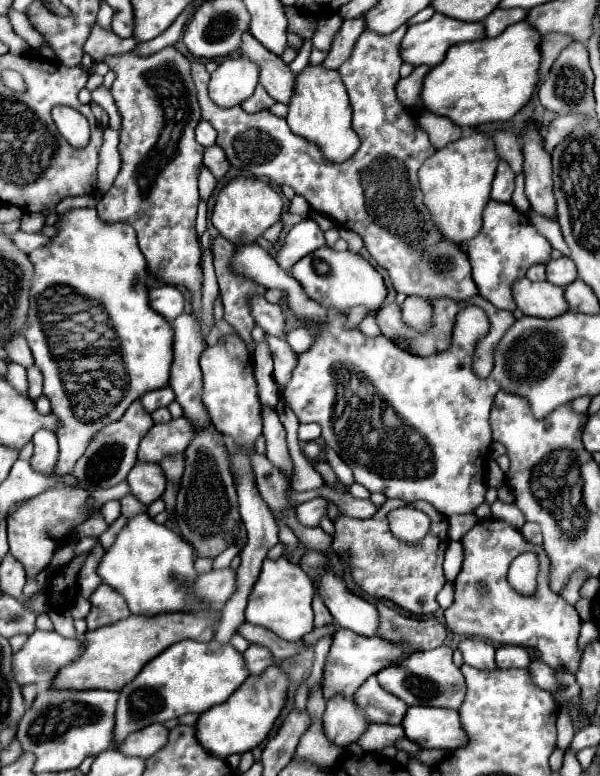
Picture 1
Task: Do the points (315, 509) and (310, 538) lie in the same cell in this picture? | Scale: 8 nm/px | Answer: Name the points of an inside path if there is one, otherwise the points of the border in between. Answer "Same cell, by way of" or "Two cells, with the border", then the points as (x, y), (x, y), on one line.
Two cells, with the border (295, 509), (296, 520), (302, 526), (305, 526), (306, 528), (310, 529), (319, 525)

